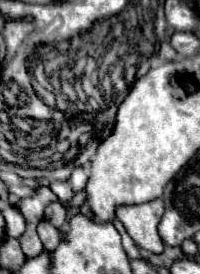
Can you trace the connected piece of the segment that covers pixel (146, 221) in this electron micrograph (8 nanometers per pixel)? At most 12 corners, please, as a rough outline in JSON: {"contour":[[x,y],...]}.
{"contour":[[163,202],[119,206],[133,242],[153,254],[165,244],[157,232]]}

